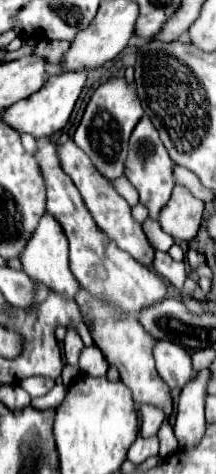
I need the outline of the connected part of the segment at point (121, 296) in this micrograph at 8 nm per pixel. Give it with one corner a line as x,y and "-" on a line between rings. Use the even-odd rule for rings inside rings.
47,138
37,140
37,144
39,144
37,162
41,166
41,172
47,184
47,212
59,220
59,224
63,226
69,238
69,262
79,284
85,290
89,290
93,296
105,300
109,306
117,306
123,312
137,314
143,308
163,300
167,294
165,282
157,274
153,274
149,268
133,260
133,256
113,246
109,238
95,226
95,220
85,210
85,204
73,180
69,180
69,176
59,166
55,144
49,142

